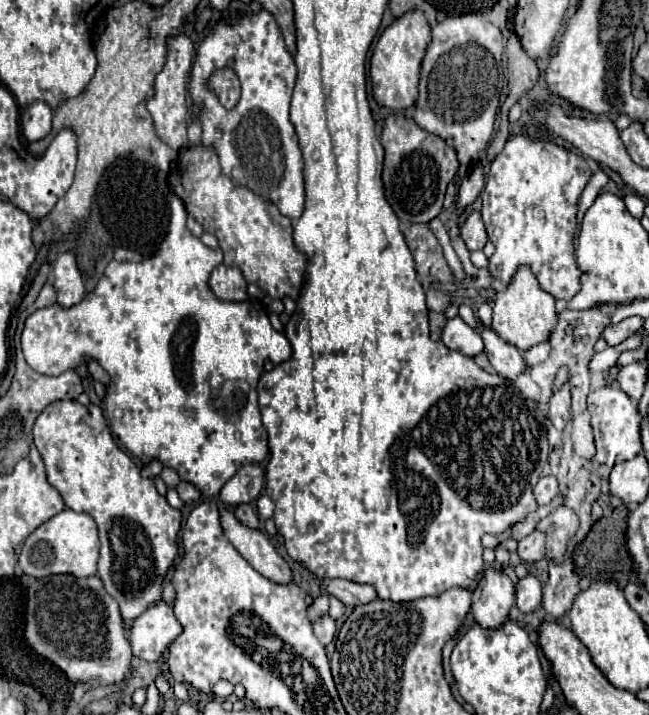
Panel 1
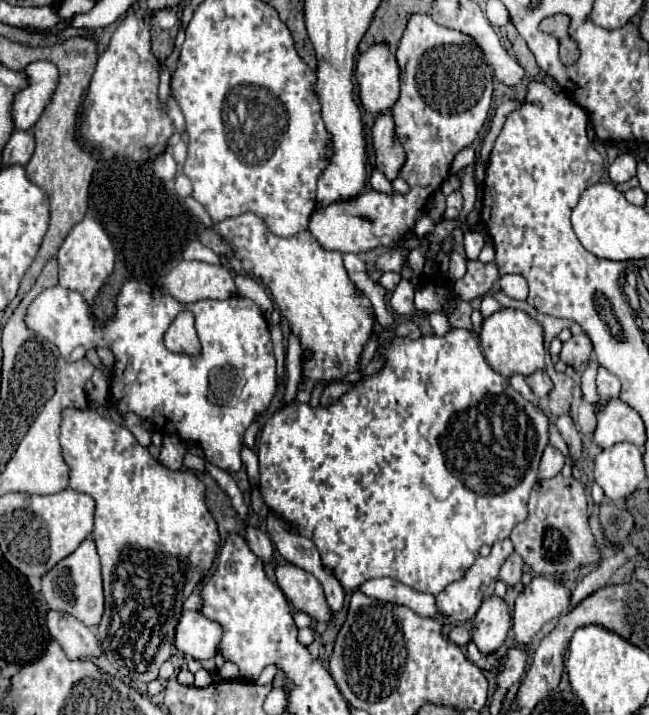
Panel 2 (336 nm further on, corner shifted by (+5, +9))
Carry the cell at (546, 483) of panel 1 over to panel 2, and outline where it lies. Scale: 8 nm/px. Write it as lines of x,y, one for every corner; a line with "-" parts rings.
546,446
544,456
542,456
542,460
540,460
538,478
540,478
540,480
548,480
548,478
558,476
560,470
562,470
562,466
564,466
564,456
562,456
556,448

